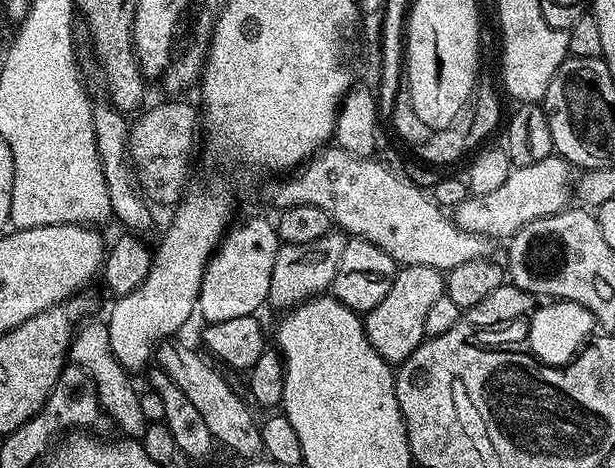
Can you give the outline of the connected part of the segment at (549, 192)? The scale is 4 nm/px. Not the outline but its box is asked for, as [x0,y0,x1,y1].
[452,154,572,242]

